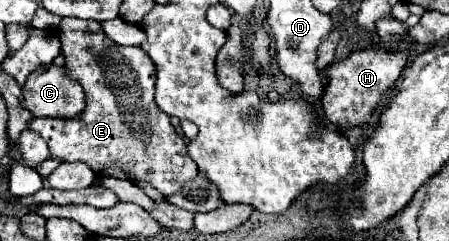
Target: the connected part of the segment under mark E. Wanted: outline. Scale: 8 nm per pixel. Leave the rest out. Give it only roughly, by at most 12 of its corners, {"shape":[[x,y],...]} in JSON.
{"shape":[[62,18],[74,120],[34,118],[64,162],[164,196],[198,176],[154,102],[156,68],[98,20]]}

